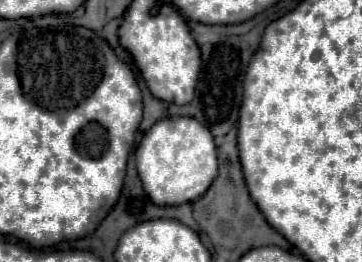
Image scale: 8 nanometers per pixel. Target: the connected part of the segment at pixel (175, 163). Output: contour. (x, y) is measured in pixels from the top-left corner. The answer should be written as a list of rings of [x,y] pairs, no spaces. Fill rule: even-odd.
[[[164,117],[142,137],[136,169],[144,191],[156,205],[180,205],[206,193],[218,173],[218,149],[212,133],[194,117]]]

